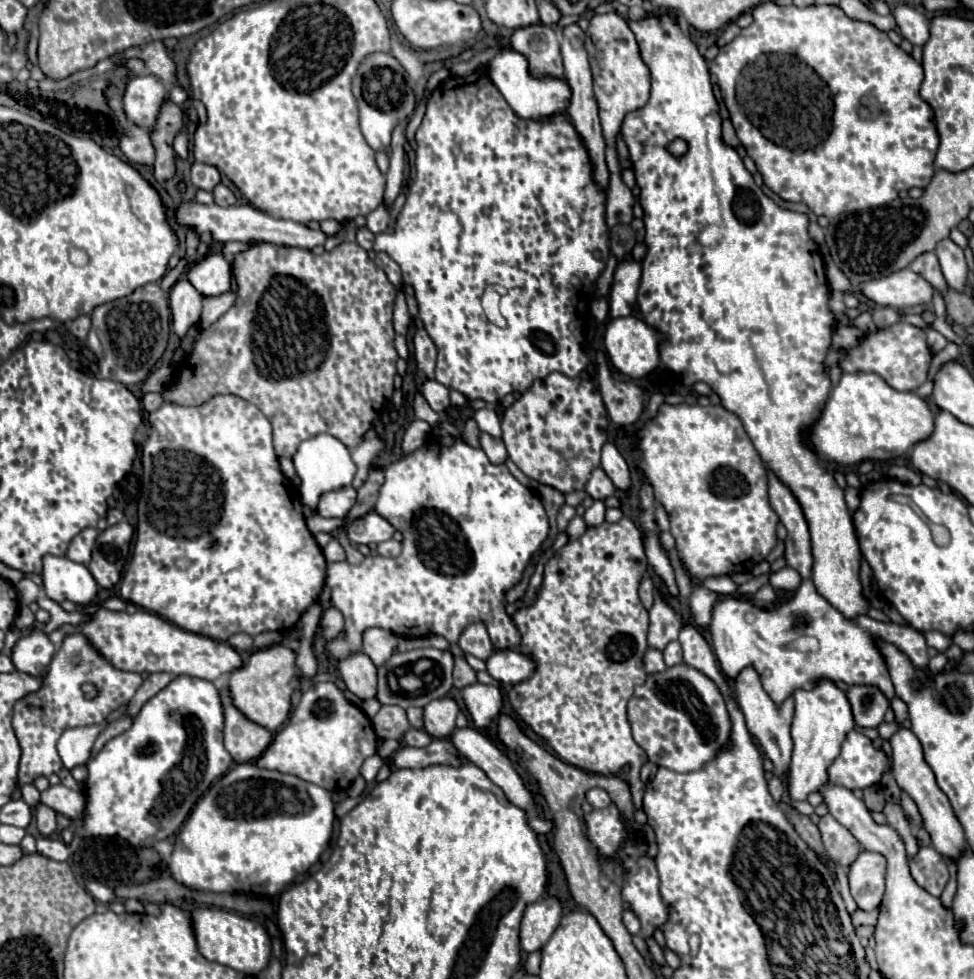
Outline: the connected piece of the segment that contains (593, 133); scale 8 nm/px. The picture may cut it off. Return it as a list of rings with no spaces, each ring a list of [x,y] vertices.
[[[578,22],[570,24],[564,28],[564,40],[560,44],[560,50],[562,50],[562,58],[564,58],[564,68],[566,68],[566,80],[568,80],[568,86],[570,86],[570,106],[568,106],[568,116],[574,124],[574,128],[578,130],[578,134],[582,136],[588,152],[590,152],[590,158],[592,158],[592,164],[594,164],[594,180],[606,188],[608,186],[608,168],[606,168],[606,162],[604,162],[604,138],[602,138],[602,128],[600,128],[600,120],[598,120],[598,104],[596,104],[596,98],[594,98],[594,92],[592,92],[592,74],[590,74],[590,64],[588,64],[588,54],[586,54],[586,48],[584,48],[584,30],[578,26]]]

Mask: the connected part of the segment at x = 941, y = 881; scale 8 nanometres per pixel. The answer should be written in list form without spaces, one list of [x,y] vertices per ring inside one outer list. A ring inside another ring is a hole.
[[[920,848],[910,860],[910,874],[918,886],[922,886],[932,896],[940,896],[948,882],[948,866],[944,858],[932,848]]]

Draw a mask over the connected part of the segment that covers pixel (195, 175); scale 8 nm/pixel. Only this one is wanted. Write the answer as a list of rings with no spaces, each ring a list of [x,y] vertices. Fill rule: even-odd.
[[[200,162],[192,164],[190,176],[192,176],[192,184],[196,188],[202,188],[202,190],[208,190],[208,192],[220,182],[220,172],[214,166],[200,164]]]

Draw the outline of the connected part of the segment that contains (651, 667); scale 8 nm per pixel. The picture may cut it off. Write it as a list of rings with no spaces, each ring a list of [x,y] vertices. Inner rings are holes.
[[[648,648],[646,654],[644,654],[644,668],[648,674],[654,674],[654,672],[660,672],[666,668],[664,660],[662,660],[662,652],[656,650],[656,648]]]

